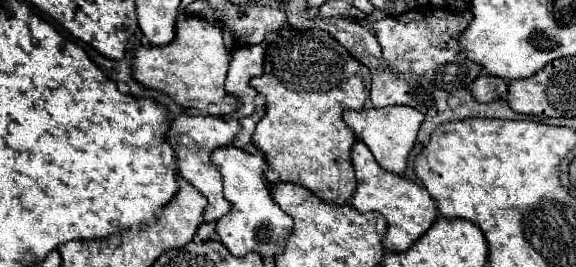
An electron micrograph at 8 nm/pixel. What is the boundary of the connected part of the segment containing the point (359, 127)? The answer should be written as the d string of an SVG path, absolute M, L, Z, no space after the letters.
M387 106L387 108L369 108L369 110L345 110L343 120L349 128L353 128L355 136L367 144L367 148L373 152L375 160L389 170L391 174L405 176L407 170L407 158L415 146L415 138L419 132L419 126L423 122L423 114L411 106Z

